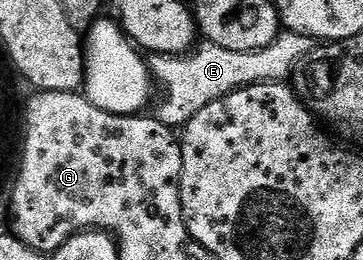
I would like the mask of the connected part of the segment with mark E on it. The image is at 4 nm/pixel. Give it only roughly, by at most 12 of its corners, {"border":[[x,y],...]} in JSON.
{"border":[[292,31],[264,49],[209,42],[154,54],[162,124],[183,128],[206,104],[285,81],[318,45]]}

